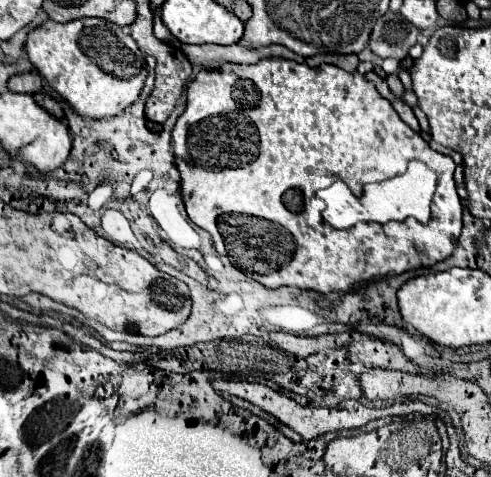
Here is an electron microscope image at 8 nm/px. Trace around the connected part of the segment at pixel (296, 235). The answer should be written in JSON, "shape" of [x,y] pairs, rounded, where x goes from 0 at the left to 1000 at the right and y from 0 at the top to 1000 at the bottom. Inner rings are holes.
{"shape":[[[544,122],[544,126],[527,126],[523,134],[454,134],[442,147],[409,147],[401,155],[401,164],[381,184],[381,226],[360,247],[360,260],[352,268],[352,314],[356,314],[360,356],[369,361],[369,411],[373,411],[377,436],[381,436],[381,453],[389,457],[389,465],[397,465],[405,478],[422,482],[434,495],[434,516],[438,516],[442,532],[483,541],[470,553],[479,562],[487,562],[495,574],[503,574],[515,587],[532,591],[540,604],[601,600],[601,604],[613,604],[613,608],[642,608],[650,616],[727,612],[727,608],[743,604],[743,595],[764,587],[764,583],[817,574],[817,570],[845,566],[845,562],[874,562],[874,558],[914,541],[923,532],[927,516],[931,516],[931,495],[939,491],[943,428],[939,428],[939,415],[935,415],[931,394],[927,394],[923,361],[927,361],[931,344],[919,335],[919,327],[902,327],[902,323],[878,314],[874,302],[857,289],[857,281],[837,273],[813,247],[813,239],[804,235],[796,214],[784,210],[764,189],[764,180],[756,172],[747,172],[735,155],[711,155],[711,151],[703,151],[703,147],[678,138],[678,134],[662,134],[662,138],[650,138],[650,143],[629,143],[625,134],[609,134],[609,130],[597,130],[597,126]],[[686,373],[703,377],[707,390],[719,398],[719,407],[739,407],[735,428],[743,432],[747,453],[760,457],[752,465],[760,468],[731,465],[719,478],[707,482],[678,478],[658,461],[658,453],[654,453],[658,432],[654,432],[654,419],[646,419],[642,403],[650,394],[674,390],[678,382],[686,382]]]}

